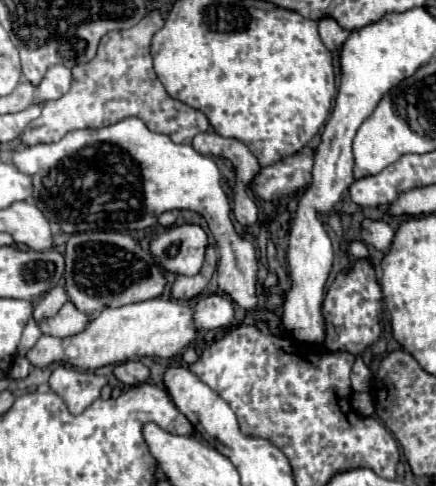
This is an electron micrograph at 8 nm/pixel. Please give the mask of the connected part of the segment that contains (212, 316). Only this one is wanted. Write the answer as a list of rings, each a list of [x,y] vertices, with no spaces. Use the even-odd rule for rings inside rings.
[[[209,295],[195,303],[199,329],[225,329],[235,321],[235,307],[223,295]]]

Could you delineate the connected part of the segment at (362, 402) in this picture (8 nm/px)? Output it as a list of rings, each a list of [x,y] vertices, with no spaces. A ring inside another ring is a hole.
[[[354,392],[351,398],[352,406],[357,413],[368,417],[375,412],[375,403],[368,392]]]

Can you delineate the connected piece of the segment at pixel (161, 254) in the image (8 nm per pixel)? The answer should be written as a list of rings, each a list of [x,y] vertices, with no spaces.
[[[175,225],[151,241],[151,255],[175,275],[197,275],[203,265],[209,235],[201,225]]]

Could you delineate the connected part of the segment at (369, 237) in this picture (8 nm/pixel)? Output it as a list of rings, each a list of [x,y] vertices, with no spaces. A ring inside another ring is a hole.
[[[365,219],[365,221],[363,221],[361,237],[363,237],[365,243],[373,245],[375,249],[379,249],[379,251],[383,251],[383,253],[389,253],[395,233],[393,233],[393,229],[391,229],[387,223],[383,223],[383,221],[369,221],[369,219]]]

